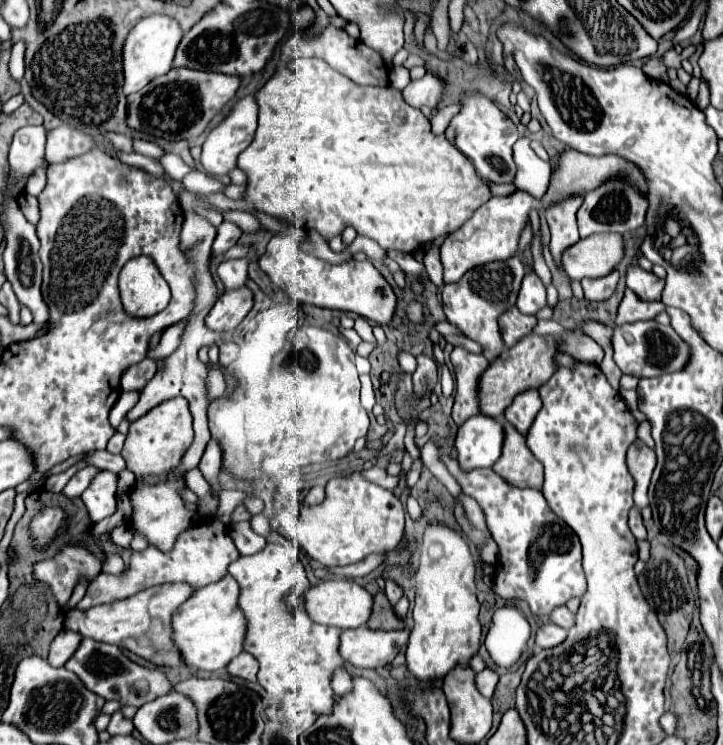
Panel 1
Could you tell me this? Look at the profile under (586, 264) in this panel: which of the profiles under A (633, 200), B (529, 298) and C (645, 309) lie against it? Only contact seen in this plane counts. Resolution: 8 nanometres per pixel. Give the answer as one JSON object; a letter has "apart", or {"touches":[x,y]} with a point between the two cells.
{"A":{"touches":[603,232]},"B":"apart","C":"apart"}

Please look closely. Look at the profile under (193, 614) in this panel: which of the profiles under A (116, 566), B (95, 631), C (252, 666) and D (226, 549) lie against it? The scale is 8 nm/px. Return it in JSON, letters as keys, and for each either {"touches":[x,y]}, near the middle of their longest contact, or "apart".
{"A":"apart","B":{"touches":[172,630]},"C":{"touches":[232,659]},"D":{"touches":[211,583]}}

